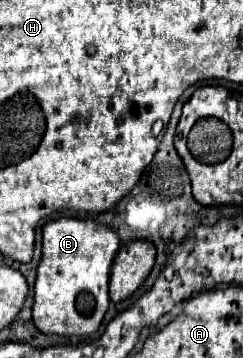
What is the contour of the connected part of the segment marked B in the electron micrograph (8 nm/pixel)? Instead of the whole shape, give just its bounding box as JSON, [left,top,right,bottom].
[32,216,120,336]

